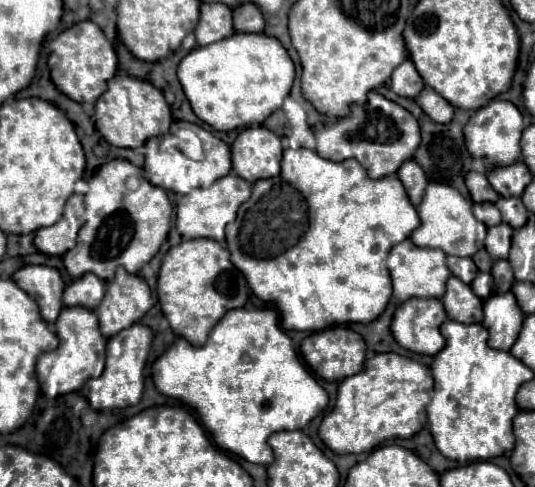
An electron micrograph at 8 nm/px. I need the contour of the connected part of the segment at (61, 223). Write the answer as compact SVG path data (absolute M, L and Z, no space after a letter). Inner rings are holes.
M72 194L65 205L62 218L56 224L36 232L34 238L36 248L48 256L64 256L68 250L76 246L78 231L84 224L82 214L84 214L84 196Z

